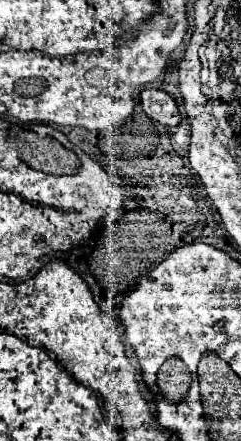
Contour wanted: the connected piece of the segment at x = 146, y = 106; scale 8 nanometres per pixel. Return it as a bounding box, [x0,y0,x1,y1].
[141,89,181,125]

